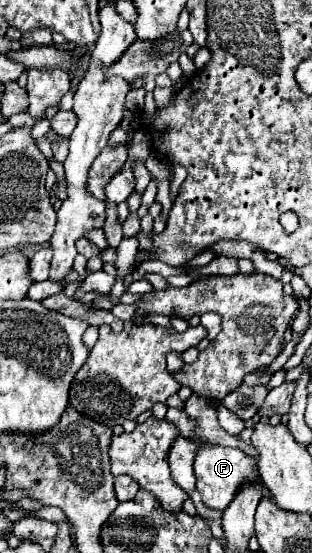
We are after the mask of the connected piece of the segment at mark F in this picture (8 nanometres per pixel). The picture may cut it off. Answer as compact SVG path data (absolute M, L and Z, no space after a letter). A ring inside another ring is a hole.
M200 446L194 458L194 474L202 502L208 508L216 508L216 510L224 510L230 504L242 482L258 478L256 460L252 456L244 454L238 448L224 448L224 446Z

